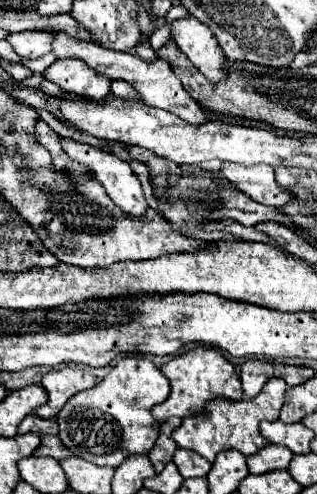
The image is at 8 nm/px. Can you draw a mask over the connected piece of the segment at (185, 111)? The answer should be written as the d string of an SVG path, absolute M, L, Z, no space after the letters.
M54 32L54 48L52 50L56 52L58 58L80 58L80 60L84 60L98 74L102 74L102 76L106 76L110 80L126 80L126 82L130 82L140 92L144 104L148 104L148 106L154 106L154 108L160 108L160 110L170 110L172 114L180 116L184 122L190 122L194 126L200 126L202 122L206 122L204 110L198 106L198 102L178 82L178 76L174 74L170 64L166 64L160 58L156 58L152 62L146 62L140 56L134 56L134 54L128 54L128 52L106 50L106 48L102 48L98 44L84 42L84 40L78 40L78 38L70 38L68 34L58 34L58 32Z

